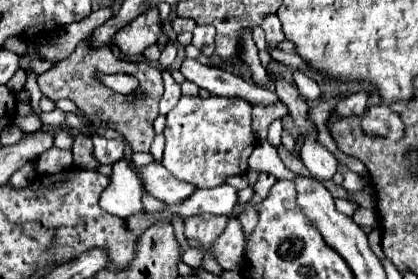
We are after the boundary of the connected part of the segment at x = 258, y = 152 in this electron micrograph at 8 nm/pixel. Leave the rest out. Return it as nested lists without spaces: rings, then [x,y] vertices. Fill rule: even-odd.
[[[260,141],[254,149],[254,153],[250,155],[250,169],[252,171],[268,171],[272,173],[276,179],[284,179],[284,177],[292,177],[292,171],[288,171],[284,167],[284,163],[280,161],[276,147],[270,145],[268,141]]]

